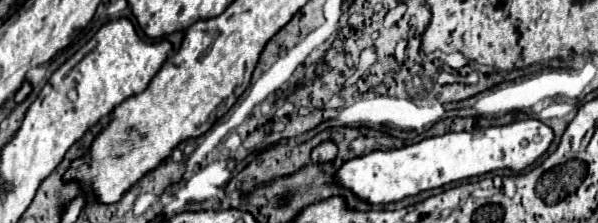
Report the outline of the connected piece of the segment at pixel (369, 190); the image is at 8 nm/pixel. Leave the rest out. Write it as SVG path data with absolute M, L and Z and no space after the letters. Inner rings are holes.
M535 118L519 120L507 126L475 128L471 132L449 132L399 150L377 150L367 156L353 158L337 170L335 182L339 182L343 188L349 188L357 198L371 204L399 202L407 196L441 188L455 180L483 176L495 170L507 168L521 172L549 150L553 138L553 130Z

